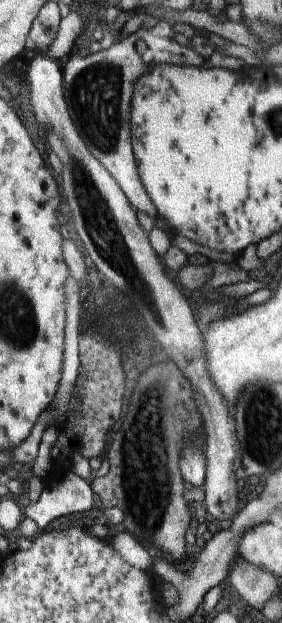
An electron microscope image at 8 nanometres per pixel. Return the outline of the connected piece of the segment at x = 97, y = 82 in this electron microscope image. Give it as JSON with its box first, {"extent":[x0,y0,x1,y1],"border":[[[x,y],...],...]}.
{"extent":[62,19,207,223],"border":[[[160,19],[150,29],[138,28],[135,32],[126,33],[123,37],[116,37],[106,43],[103,50],[95,54],[83,57],[69,57],[62,64],[63,87],[65,100],[69,114],[71,115],[74,127],[84,140],[88,151],[102,164],[102,167],[116,180],[124,195],[128,198],[131,206],[137,213],[147,213],[156,223],[159,215],[156,206],[150,201],[150,197],[144,191],[144,184],[141,182],[137,161],[134,159],[131,144],[131,103],[133,98],[133,84],[142,75],[149,72],[153,67],[168,64],[171,66],[192,66],[200,68],[207,61],[194,49],[180,47],[172,37],[175,32],[172,30],[172,23]]]}

